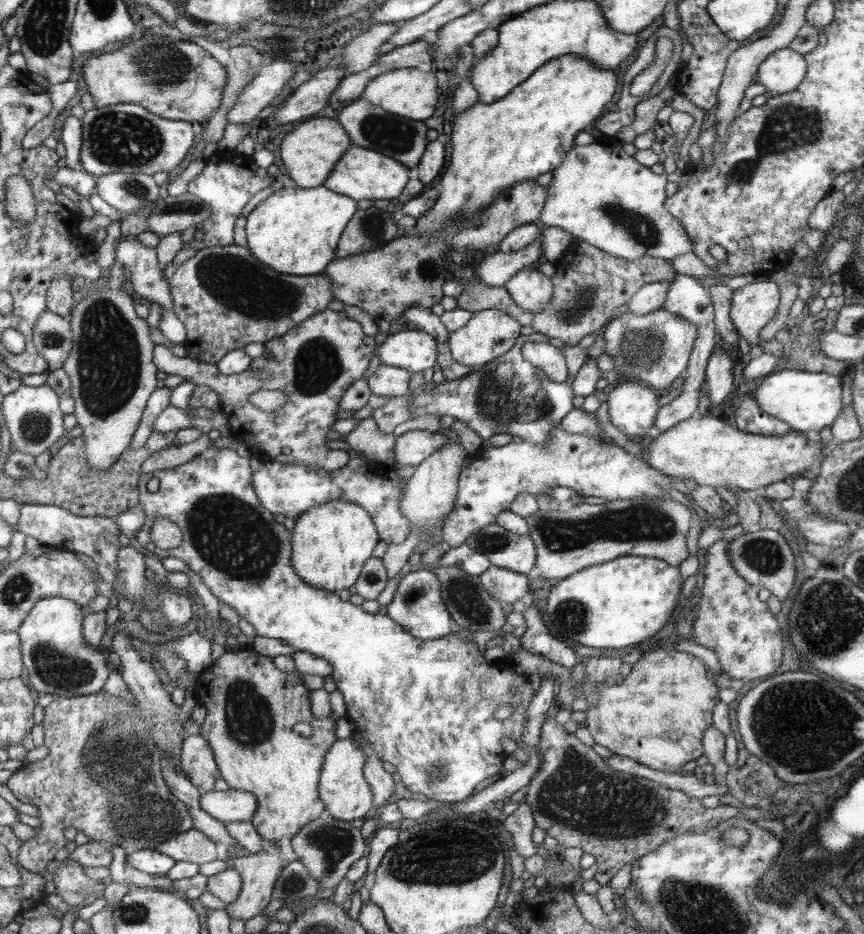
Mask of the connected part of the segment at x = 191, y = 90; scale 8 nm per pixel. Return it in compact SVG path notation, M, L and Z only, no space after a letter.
M143 35L122 42L118 50L108 50L88 57L82 66L82 76L88 92L98 108L111 104L136 104L143 106L152 114L170 120L188 121L192 124L208 124L212 116L220 110L224 90L228 88L230 73L227 64L220 56L208 52L204 41L186 41L168 36Z

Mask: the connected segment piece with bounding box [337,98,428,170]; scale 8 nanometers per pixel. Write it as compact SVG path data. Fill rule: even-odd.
M358 98L352 104L345 105L337 118L350 134L351 140L358 146L384 153L413 170L420 162L428 144L428 138L426 137L428 126L425 121L415 121L388 112L366 99Z

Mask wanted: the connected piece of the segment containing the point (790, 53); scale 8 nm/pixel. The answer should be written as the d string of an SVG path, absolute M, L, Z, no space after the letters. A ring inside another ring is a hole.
M791 47L781 48L758 67L758 82L773 94L796 91L807 76L807 59Z

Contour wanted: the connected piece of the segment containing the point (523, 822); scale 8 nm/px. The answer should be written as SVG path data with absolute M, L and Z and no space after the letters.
M522 799L519 804L510 816L502 817L502 822L514 838L514 850L526 860L537 854L535 841L532 840L532 830L536 824L526 799Z

